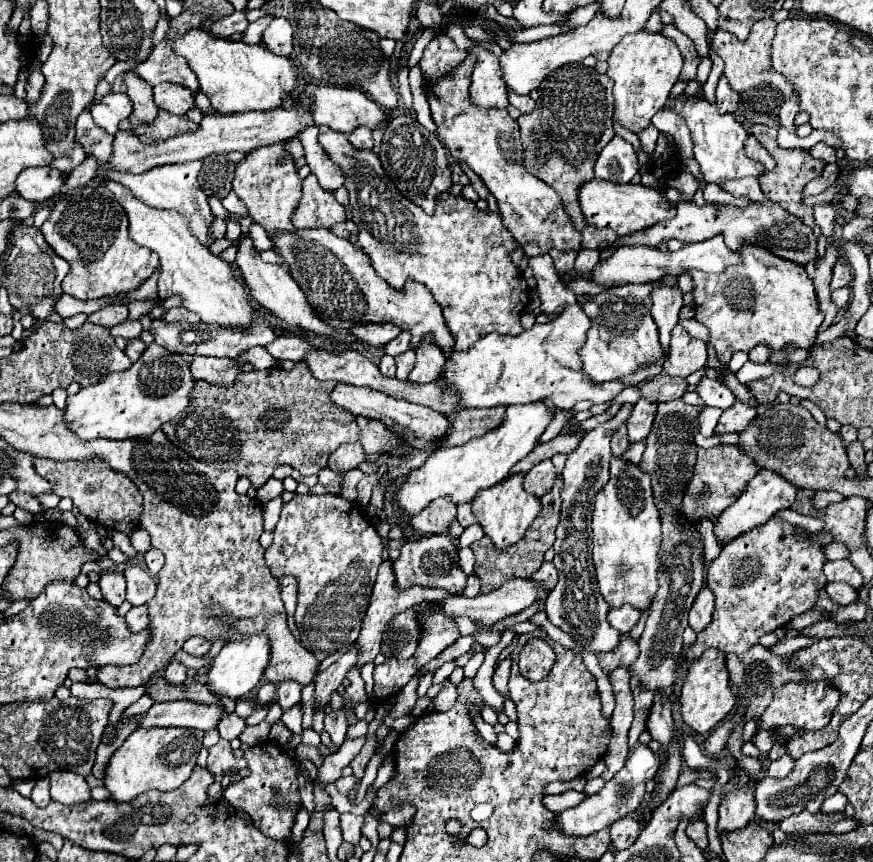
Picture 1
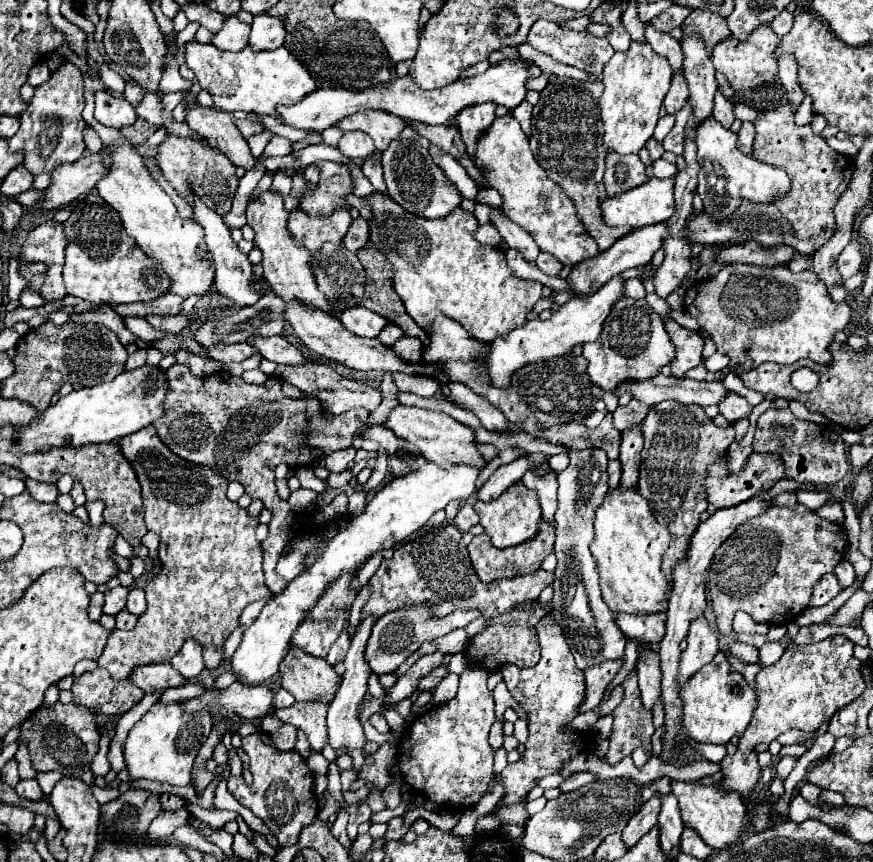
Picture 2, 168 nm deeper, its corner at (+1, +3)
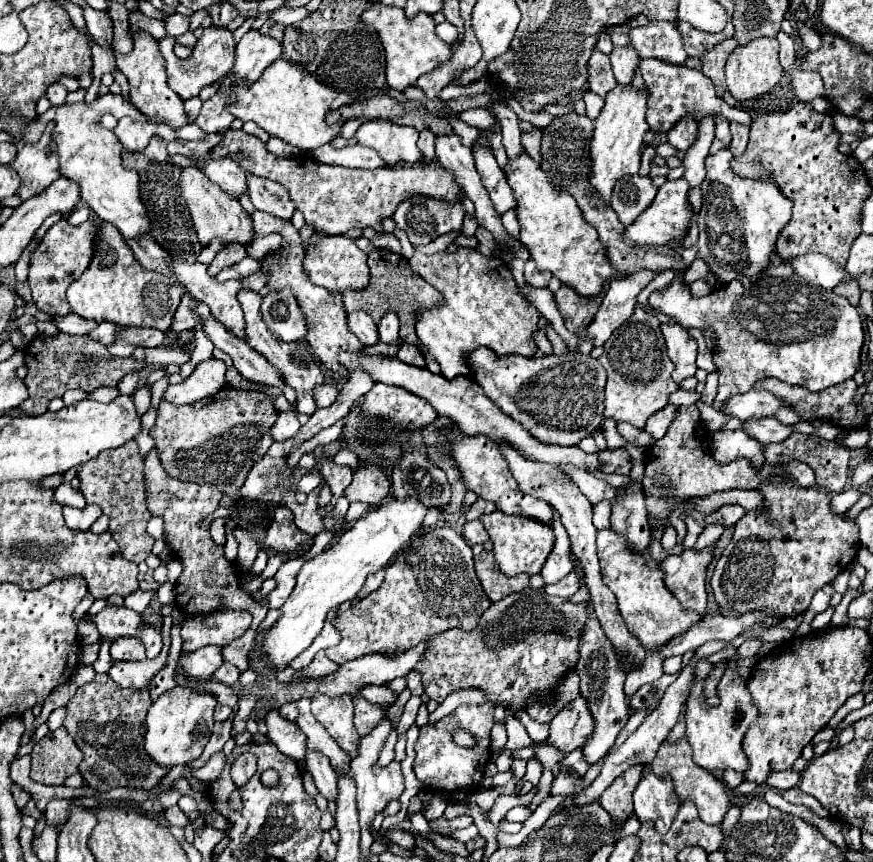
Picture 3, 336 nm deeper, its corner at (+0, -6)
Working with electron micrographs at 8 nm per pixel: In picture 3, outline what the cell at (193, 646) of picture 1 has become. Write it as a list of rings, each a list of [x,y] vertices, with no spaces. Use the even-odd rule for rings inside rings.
[[[222,663],[222,667],[214,673],[214,679],[224,685],[236,685],[238,677],[240,677],[240,671],[232,663]]]

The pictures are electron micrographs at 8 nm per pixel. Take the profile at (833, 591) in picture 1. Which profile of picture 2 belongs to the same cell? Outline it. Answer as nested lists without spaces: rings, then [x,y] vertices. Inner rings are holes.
[[[825,574],[825,576],[817,582],[817,586],[815,586],[809,606],[825,606],[825,604],[827,604],[829,600],[833,600],[841,590],[843,590],[843,588],[841,588],[839,580],[835,578],[835,574]]]

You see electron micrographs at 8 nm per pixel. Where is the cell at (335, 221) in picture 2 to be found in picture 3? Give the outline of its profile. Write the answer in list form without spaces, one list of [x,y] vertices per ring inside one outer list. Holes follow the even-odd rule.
[[[330,235],[318,241],[318,247],[310,249],[304,257],[304,269],[308,277],[320,285],[326,287],[330,293],[344,293],[344,291],[362,291],[366,289],[366,283],[370,279],[368,265],[366,265],[366,253],[356,247],[356,243],[344,235]]]

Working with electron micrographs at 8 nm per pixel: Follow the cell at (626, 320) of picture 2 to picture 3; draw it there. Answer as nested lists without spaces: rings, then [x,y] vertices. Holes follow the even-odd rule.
[[[636,307],[632,319],[618,327],[604,345],[604,353],[598,359],[608,371],[604,417],[616,423],[626,421],[636,429],[644,429],[646,419],[668,405],[668,397],[678,391],[678,383],[672,381],[674,363],[666,355],[664,337],[660,333],[660,321]]]

